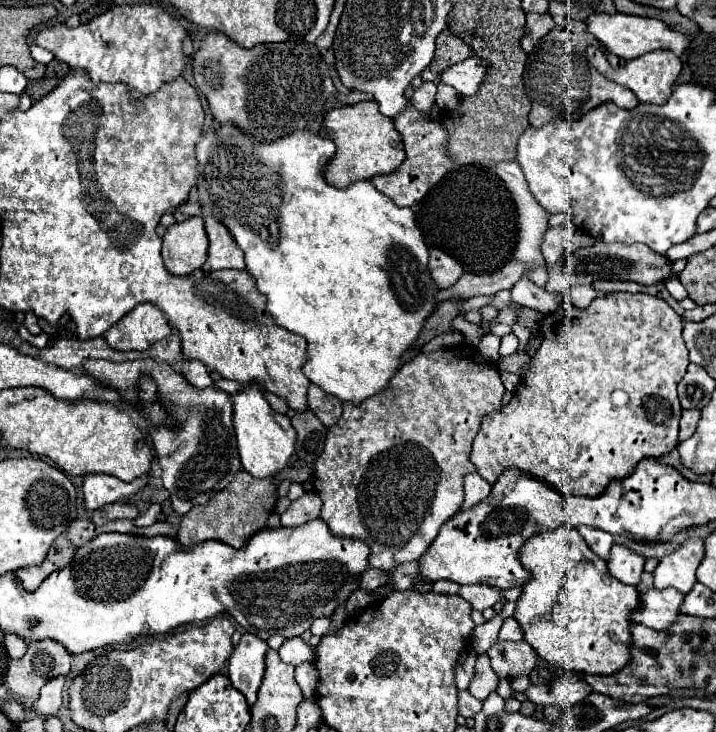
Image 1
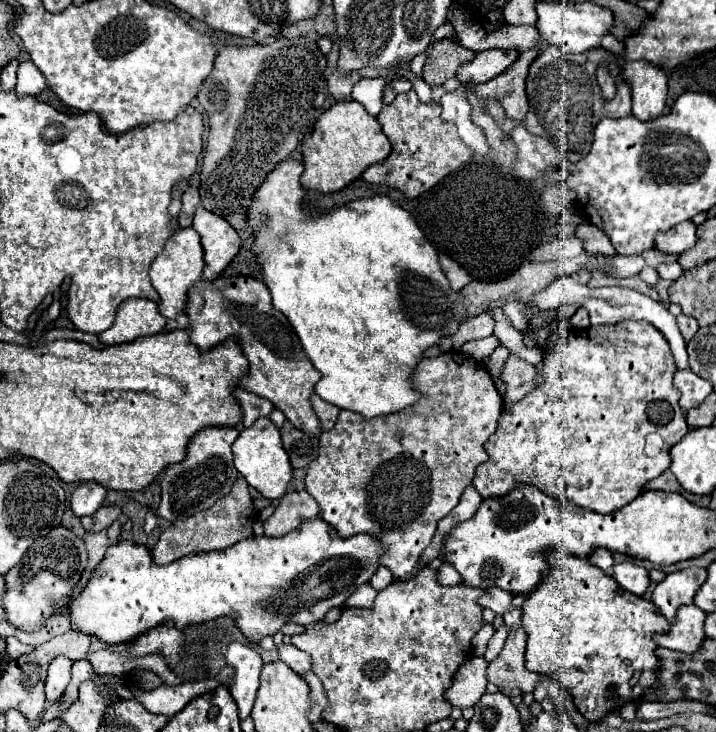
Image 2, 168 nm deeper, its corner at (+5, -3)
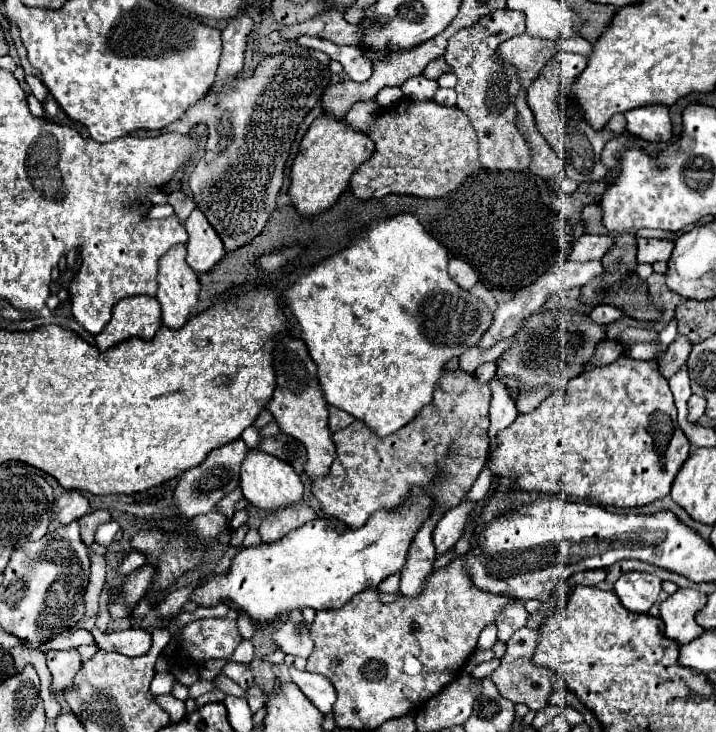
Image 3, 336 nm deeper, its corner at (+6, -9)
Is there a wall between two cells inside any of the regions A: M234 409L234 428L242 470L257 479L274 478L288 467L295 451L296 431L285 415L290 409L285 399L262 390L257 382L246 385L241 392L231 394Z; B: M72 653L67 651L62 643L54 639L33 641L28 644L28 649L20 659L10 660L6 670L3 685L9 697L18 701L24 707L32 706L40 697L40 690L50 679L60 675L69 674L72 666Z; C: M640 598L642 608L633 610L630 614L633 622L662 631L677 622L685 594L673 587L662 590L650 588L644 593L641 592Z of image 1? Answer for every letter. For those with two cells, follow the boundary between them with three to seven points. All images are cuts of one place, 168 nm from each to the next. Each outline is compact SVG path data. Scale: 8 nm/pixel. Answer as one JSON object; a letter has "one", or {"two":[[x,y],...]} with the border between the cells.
{"A":{"two":[[263,390],[262,393],[269,405],[284,415]]},"B":"one","C":"one"}

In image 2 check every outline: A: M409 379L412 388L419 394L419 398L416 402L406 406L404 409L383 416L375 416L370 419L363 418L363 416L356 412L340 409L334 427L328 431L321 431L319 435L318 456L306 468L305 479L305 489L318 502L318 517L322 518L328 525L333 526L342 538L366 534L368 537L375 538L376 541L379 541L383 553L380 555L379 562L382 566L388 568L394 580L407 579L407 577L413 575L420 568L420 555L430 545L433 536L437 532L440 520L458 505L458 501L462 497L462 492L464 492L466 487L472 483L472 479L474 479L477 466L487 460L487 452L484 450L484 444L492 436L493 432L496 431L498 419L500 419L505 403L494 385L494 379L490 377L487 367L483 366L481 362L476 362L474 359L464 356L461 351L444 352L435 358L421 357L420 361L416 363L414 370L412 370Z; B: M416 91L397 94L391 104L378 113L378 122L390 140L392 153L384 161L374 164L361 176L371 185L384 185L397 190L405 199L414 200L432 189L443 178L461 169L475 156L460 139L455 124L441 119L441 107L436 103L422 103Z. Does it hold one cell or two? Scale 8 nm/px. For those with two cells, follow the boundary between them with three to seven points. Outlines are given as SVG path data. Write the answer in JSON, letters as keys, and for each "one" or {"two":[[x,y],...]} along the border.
{"A":"one","B":"one"}

